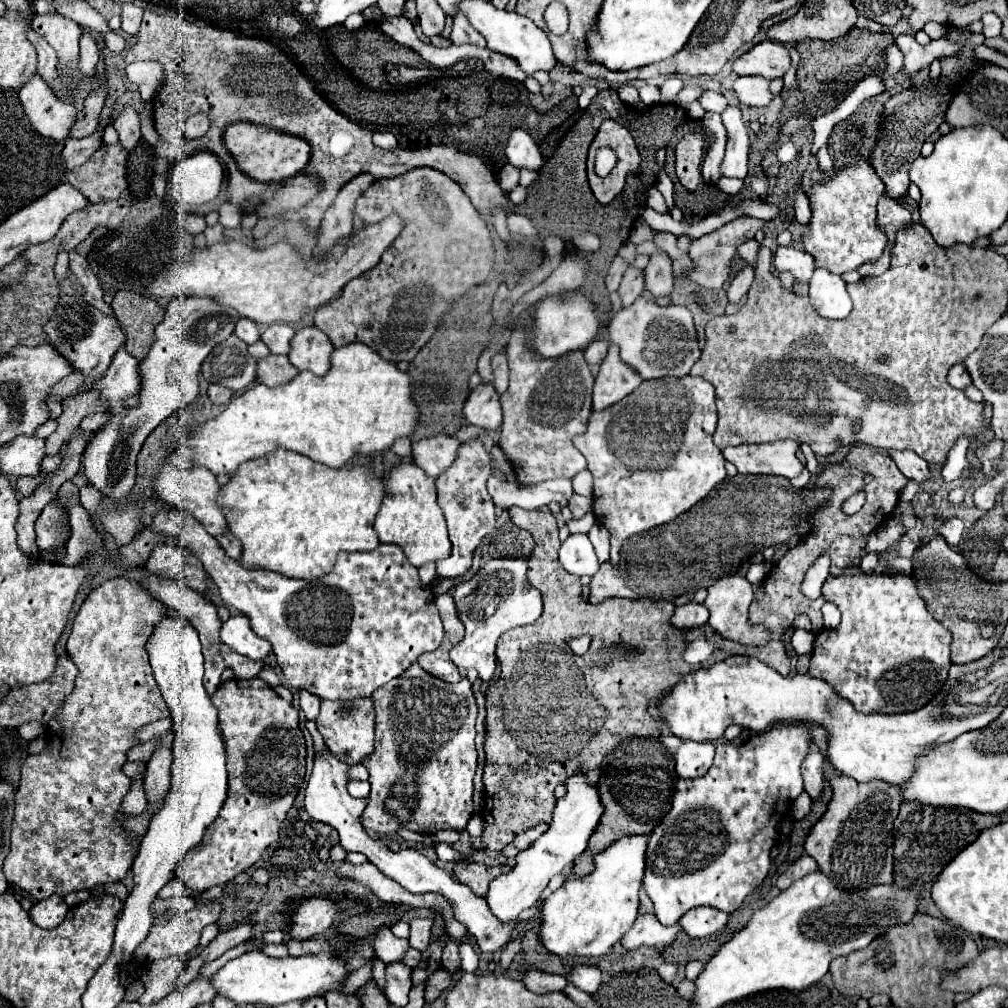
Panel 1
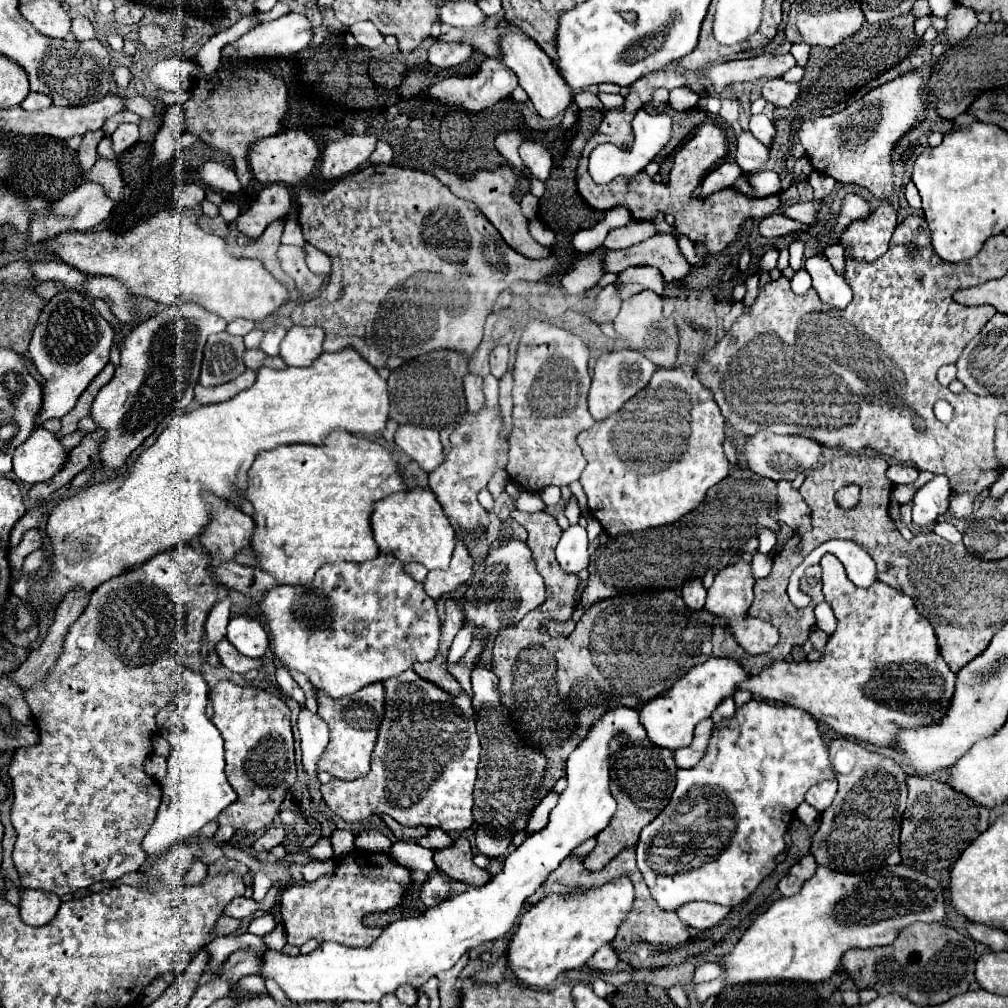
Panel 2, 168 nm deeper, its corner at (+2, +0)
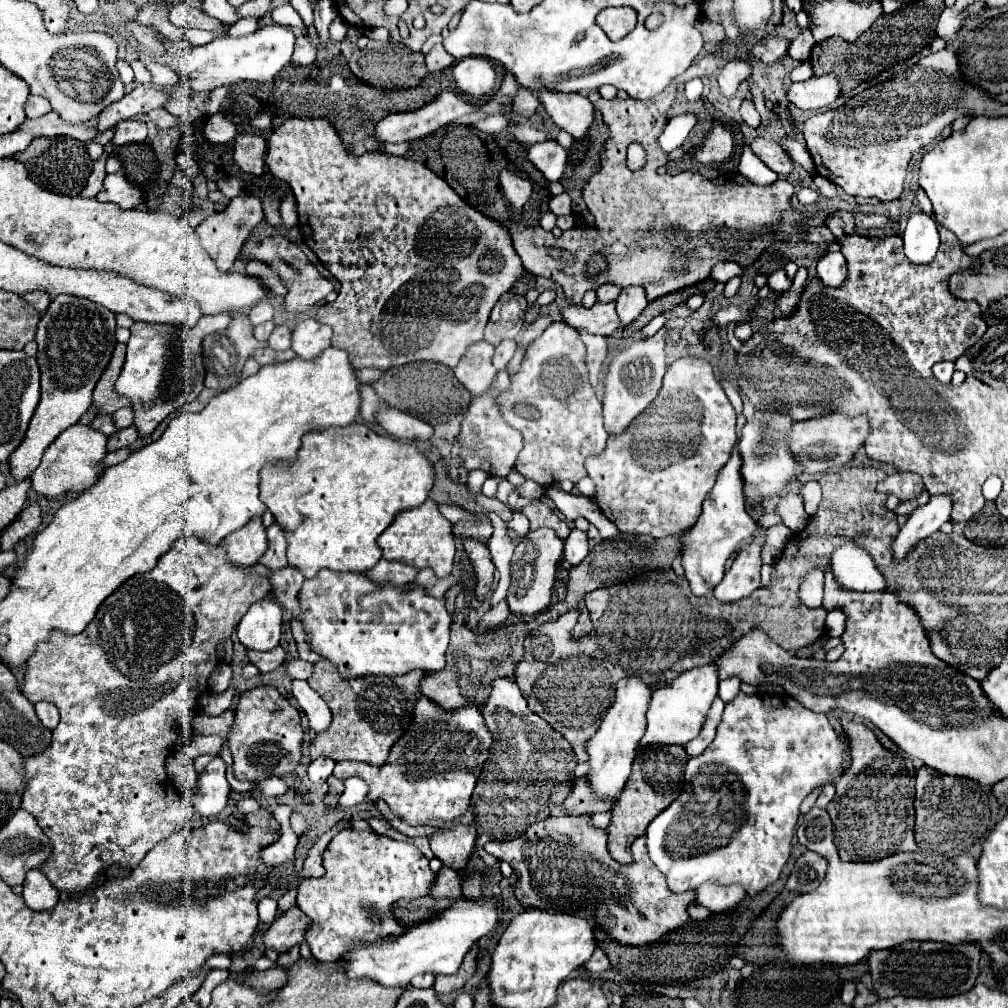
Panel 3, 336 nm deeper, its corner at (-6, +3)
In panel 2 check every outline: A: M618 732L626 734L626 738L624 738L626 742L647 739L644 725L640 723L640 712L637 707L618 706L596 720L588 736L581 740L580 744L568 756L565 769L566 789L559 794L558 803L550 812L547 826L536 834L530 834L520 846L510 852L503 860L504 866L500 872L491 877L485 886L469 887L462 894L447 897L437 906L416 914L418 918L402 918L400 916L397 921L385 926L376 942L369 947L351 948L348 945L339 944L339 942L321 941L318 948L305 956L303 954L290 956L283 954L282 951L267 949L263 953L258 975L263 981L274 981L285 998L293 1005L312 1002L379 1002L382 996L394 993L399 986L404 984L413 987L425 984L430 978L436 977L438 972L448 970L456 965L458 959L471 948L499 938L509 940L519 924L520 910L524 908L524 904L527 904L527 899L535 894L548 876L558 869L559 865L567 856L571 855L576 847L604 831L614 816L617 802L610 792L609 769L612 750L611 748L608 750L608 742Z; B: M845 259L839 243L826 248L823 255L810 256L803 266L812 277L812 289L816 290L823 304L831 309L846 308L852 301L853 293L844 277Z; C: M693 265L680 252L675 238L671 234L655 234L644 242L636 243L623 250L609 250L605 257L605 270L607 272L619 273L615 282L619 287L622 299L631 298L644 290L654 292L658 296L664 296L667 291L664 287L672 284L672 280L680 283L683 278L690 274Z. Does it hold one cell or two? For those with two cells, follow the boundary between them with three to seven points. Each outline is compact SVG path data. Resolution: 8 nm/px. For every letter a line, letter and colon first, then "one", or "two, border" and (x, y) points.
A: one
B: two, border (823, 254), (828, 258), (831, 266), (843, 275)
C: two, border (619, 273), (628, 266), (651, 265), (660, 272), (668, 284)

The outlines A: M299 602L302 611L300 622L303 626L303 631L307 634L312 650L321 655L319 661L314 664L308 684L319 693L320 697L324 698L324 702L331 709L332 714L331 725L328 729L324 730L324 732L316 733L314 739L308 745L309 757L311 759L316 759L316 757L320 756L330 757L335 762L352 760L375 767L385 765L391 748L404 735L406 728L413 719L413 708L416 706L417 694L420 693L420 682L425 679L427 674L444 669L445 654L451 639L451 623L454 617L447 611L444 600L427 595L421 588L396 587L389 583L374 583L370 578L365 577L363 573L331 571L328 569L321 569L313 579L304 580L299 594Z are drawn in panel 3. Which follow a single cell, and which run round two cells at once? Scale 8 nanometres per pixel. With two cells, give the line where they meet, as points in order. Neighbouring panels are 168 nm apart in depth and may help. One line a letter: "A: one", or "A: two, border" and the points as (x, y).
A: two, border (321, 658), (329, 660), (345, 677), (404, 674), (414, 669), (427, 673)

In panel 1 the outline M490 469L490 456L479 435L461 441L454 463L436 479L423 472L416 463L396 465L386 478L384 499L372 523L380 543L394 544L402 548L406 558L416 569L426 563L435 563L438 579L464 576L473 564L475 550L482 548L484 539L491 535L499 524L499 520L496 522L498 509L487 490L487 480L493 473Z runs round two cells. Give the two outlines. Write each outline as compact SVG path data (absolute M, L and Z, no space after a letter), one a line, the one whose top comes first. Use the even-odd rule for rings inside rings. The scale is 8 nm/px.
M476 435L469 440L461 441L454 463L435 479L437 502L445 516L452 546L451 556L435 563L438 579L456 579L464 576L473 564L475 550L482 548L484 539L498 528L498 509L487 490L487 480L493 473L490 469L488 450L479 435Z
M416 463L396 465L389 474L384 499L372 523L380 543L402 548L406 558L416 569L420 569L423 564L437 563L449 558L452 546L445 516L437 502L433 476L423 472Z

